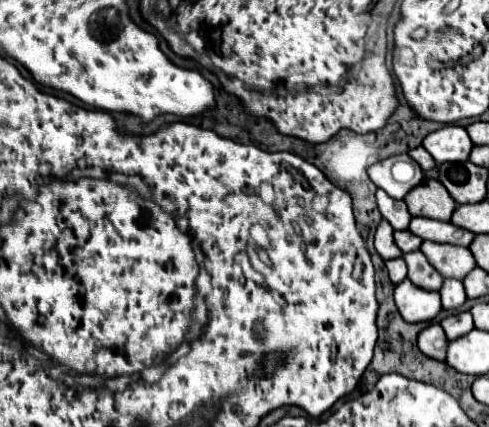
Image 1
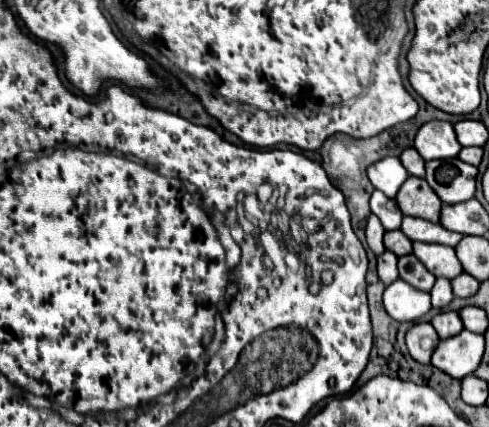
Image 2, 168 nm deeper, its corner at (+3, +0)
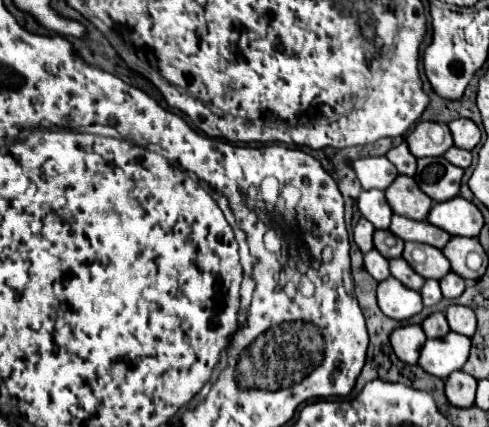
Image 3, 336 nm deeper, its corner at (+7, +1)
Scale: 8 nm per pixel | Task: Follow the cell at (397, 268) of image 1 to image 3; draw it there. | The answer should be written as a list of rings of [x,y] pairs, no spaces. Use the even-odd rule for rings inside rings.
[[[372,249],[364,255],[364,267],[366,271],[376,279],[376,281],[384,281],[390,277],[390,269],[388,269],[388,259],[384,255],[380,255],[378,249]]]

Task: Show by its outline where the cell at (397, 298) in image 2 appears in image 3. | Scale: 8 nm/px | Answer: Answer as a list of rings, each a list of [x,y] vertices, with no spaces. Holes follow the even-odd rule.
[[[394,277],[378,283],[378,307],[384,315],[396,321],[406,321],[424,309],[420,293],[400,285],[400,281],[396,281]]]

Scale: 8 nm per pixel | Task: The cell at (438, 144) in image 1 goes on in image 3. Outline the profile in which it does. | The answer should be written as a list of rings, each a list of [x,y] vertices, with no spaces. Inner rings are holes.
[[[422,121],[416,125],[416,129],[408,135],[408,147],[410,147],[410,153],[420,159],[420,157],[440,157],[444,155],[452,145],[452,133],[448,129],[448,125],[444,123],[430,123],[430,121]],[[436,129],[442,129],[444,135],[442,135],[442,141],[438,143],[438,139],[434,139],[432,131]]]

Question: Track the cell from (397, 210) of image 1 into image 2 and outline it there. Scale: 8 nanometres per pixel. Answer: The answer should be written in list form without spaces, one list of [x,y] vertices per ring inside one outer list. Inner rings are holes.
[[[374,190],[374,192],[372,192],[370,210],[372,210],[372,214],[376,214],[376,216],[380,218],[382,226],[384,226],[386,230],[398,230],[398,228],[400,228],[402,212],[400,212],[396,200],[384,196],[380,190]]]

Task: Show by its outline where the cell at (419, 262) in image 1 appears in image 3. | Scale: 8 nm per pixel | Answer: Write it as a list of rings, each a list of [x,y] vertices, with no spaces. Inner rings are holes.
[[[402,257],[390,261],[390,273],[392,273],[392,277],[396,277],[400,283],[404,283],[408,289],[414,289],[414,291],[420,291],[422,285],[424,285],[424,281],[426,281],[426,279],[420,277]]]

